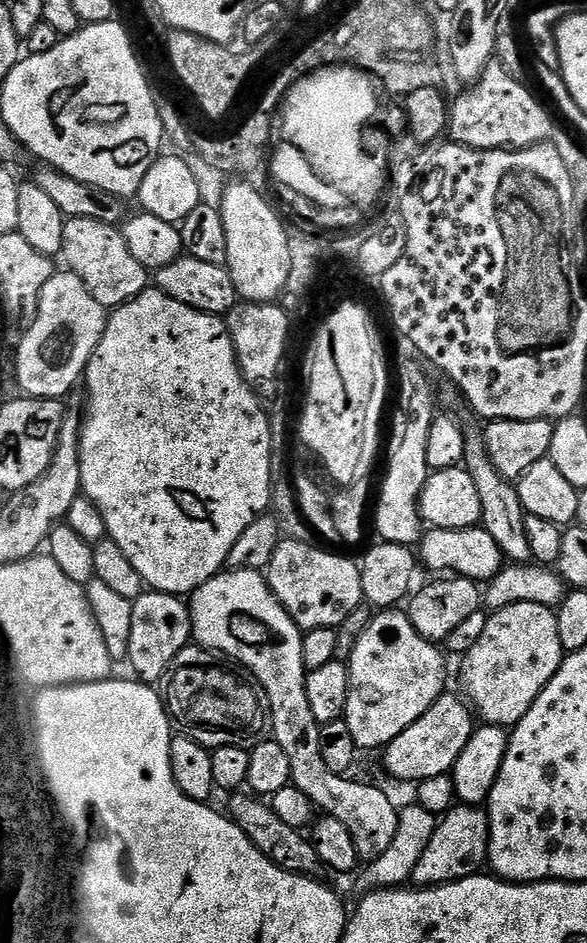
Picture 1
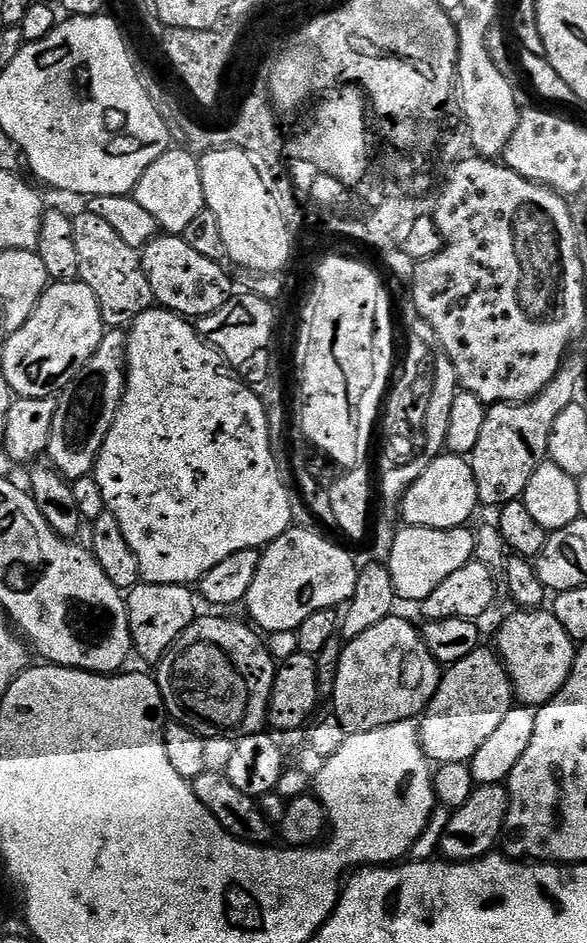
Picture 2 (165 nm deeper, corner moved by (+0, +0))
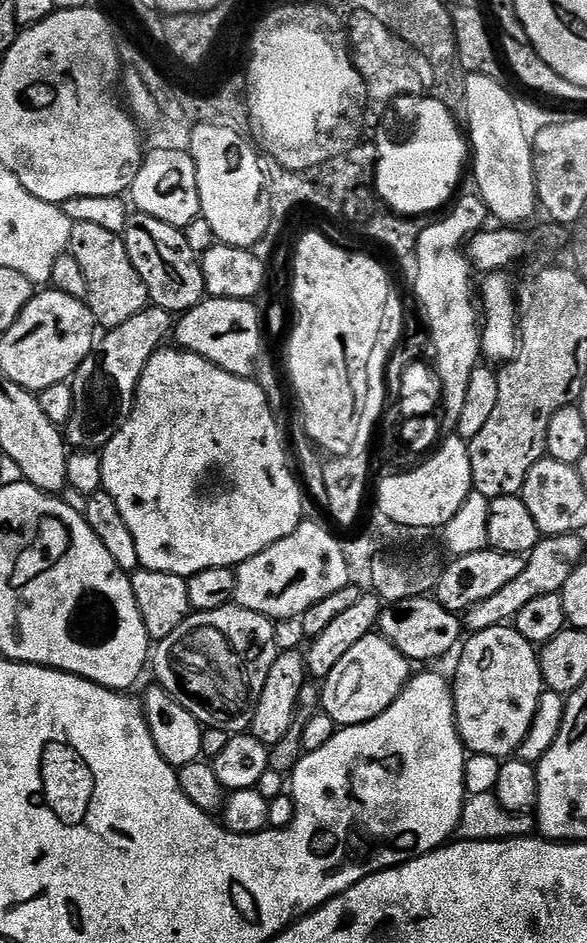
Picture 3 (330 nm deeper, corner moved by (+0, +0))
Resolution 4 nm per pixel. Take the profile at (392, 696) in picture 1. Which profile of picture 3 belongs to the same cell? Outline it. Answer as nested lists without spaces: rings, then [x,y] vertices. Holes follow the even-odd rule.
[[[373,634],[362,638],[362,642],[357,642],[343,656],[342,662],[338,662],[338,666],[334,666],[334,670],[330,670],[330,674],[323,677],[320,707],[338,726],[370,722],[374,718],[378,718],[378,714],[386,711],[404,691],[404,687],[410,679],[408,668],[410,668],[410,661],[384,636]]]

